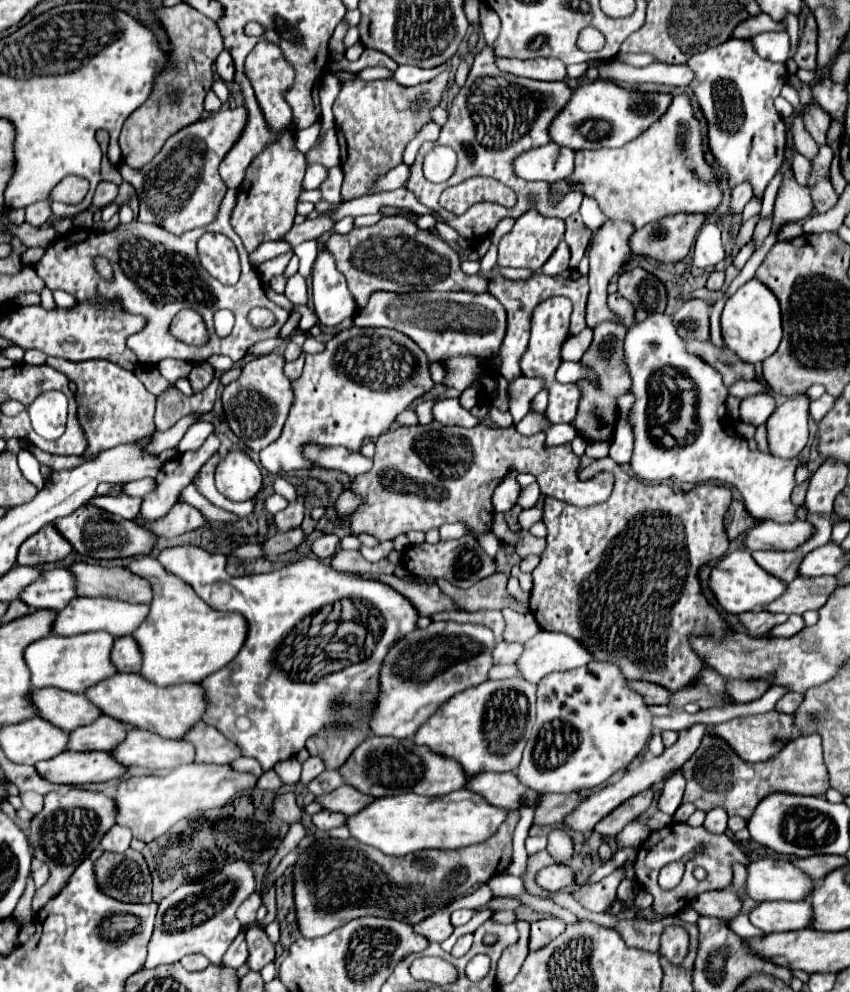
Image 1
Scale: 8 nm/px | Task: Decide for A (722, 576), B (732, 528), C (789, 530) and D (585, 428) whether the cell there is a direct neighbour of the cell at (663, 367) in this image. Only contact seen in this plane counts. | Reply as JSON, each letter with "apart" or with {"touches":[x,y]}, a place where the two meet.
{"A":"apart","B":{"touches":[747,510]},"C":{"touches":[776,520]},"D":{"touches":[625,361]}}

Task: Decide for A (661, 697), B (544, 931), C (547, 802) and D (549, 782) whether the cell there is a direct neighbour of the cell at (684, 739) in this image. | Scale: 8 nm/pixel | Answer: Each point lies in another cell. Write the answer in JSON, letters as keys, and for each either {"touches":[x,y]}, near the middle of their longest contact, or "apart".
{"A":"apart","B":"apart","C":{"touches":[574,810]},"D":{"touches":[617,776]}}

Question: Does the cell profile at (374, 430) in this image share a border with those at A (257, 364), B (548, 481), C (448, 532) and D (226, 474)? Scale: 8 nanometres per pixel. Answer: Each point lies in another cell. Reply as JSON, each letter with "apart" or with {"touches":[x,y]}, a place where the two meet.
{"A":{"touches":[284,421]},"B":{"touches":[384,432]},"C":"apart","D":{"touches":[258,463]}}

